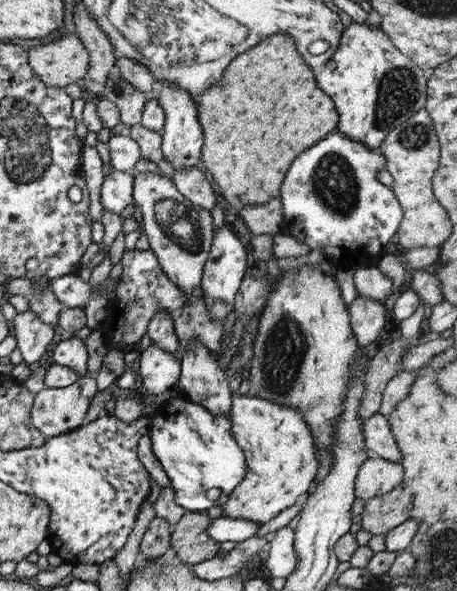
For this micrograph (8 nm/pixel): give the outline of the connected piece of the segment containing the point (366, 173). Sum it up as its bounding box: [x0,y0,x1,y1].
[278,129,403,269]

